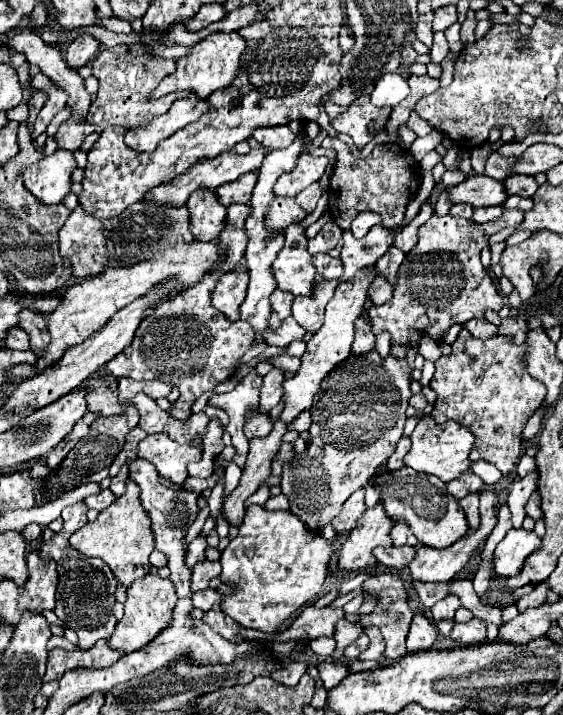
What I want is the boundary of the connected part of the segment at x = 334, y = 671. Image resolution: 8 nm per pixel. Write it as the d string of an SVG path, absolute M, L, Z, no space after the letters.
M321 660L317 664L317 670L319 670L319 676L323 680L323 686L327 690L331 690L333 686L337 686L345 676L349 676L349 664L345 662L335 662L335 660Z

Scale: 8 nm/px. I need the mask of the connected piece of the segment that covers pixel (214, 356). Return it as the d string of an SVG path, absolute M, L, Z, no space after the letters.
M209 272L205 280L155 308L137 328L131 346L107 364L107 370L113 376L131 376L133 380L167 380L177 386L181 396L173 404L171 416L181 420L189 418L193 402L203 392L213 390L235 372L239 358L253 342L253 328L247 322L227 320L211 304L211 292L223 274L225 272Z

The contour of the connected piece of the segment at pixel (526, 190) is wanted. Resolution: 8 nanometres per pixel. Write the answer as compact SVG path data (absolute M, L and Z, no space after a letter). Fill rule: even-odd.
M507 176L503 184L509 194L517 194L523 198L531 198L537 190L537 180L533 176Z

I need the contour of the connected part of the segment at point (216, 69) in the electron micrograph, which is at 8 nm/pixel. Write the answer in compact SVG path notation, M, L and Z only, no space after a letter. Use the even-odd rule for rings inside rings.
M233 30L233 32L211 32L207 38L199 40L197 44L193 44L189 48L189 54L185 54L185 56L175 60L175 64L177 64L175 72L165 76L159 82L159 86L151 92L151 98L161 98L165 94L179 92L179 90L193 90L199 98L207 98L215 90L227 88L233 82L233 78L237 76L241 54L243 54L245 46L247 44L239 36L237 30Z

